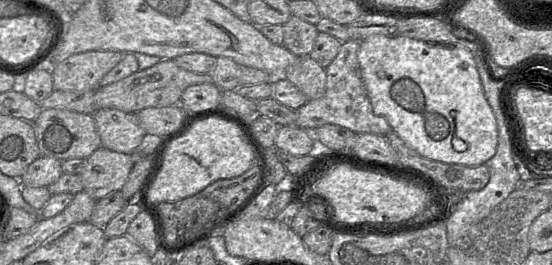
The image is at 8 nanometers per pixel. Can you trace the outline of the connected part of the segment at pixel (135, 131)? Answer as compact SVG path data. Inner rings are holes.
M98 109L93 114L101 146L123 154L133 154L146 132L138 123L136 113L117 109Z

